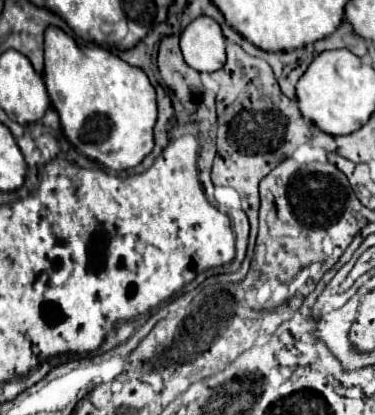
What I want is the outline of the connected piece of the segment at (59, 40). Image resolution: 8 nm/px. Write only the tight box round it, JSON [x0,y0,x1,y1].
[44,26,156,170]

